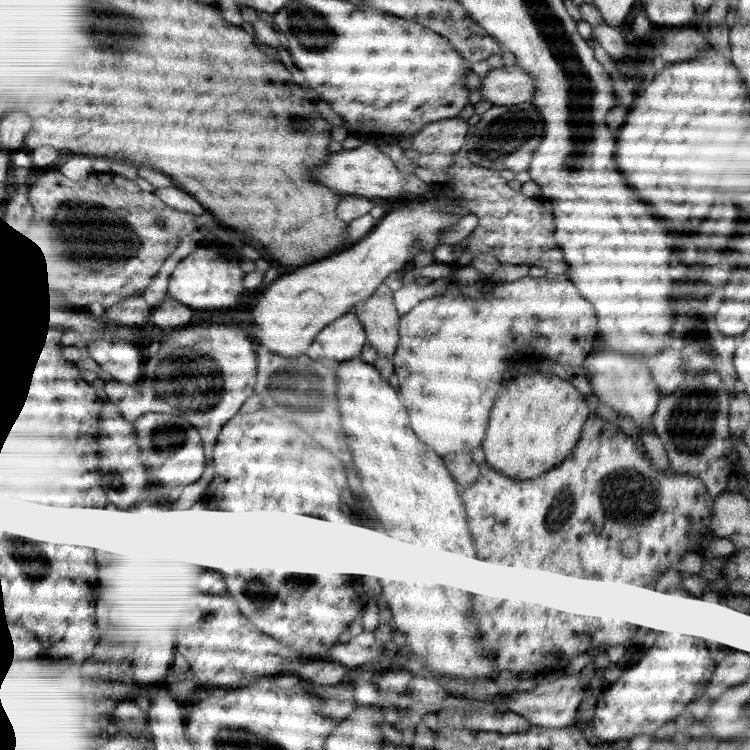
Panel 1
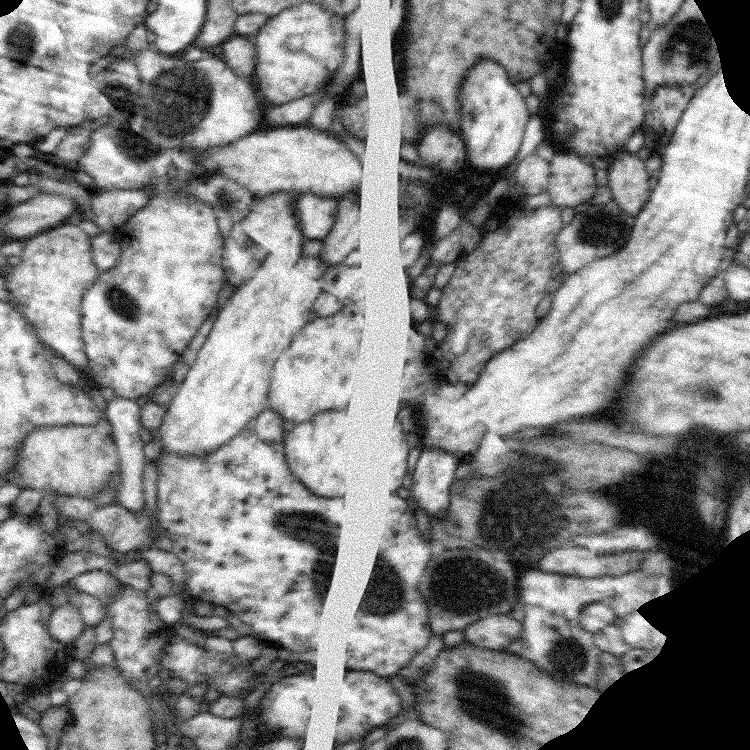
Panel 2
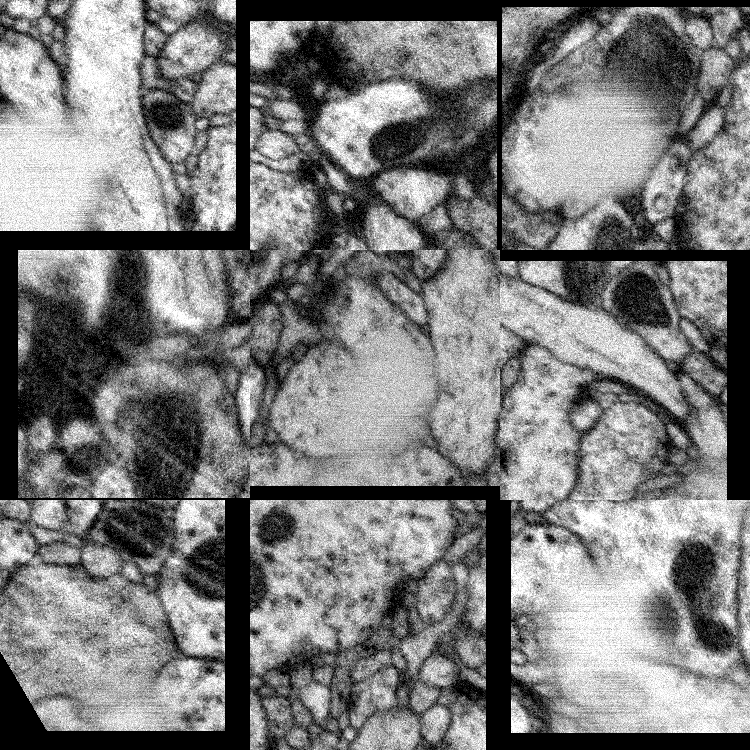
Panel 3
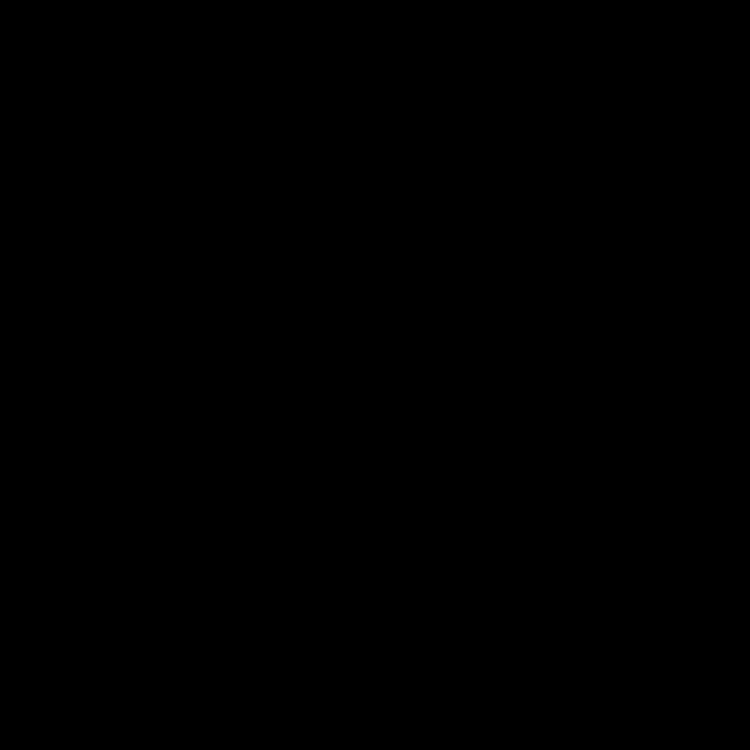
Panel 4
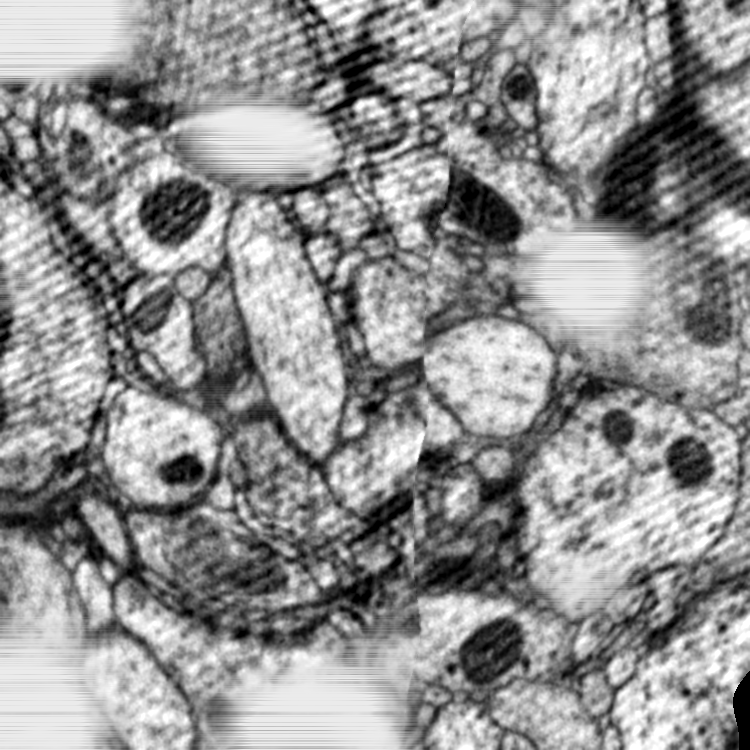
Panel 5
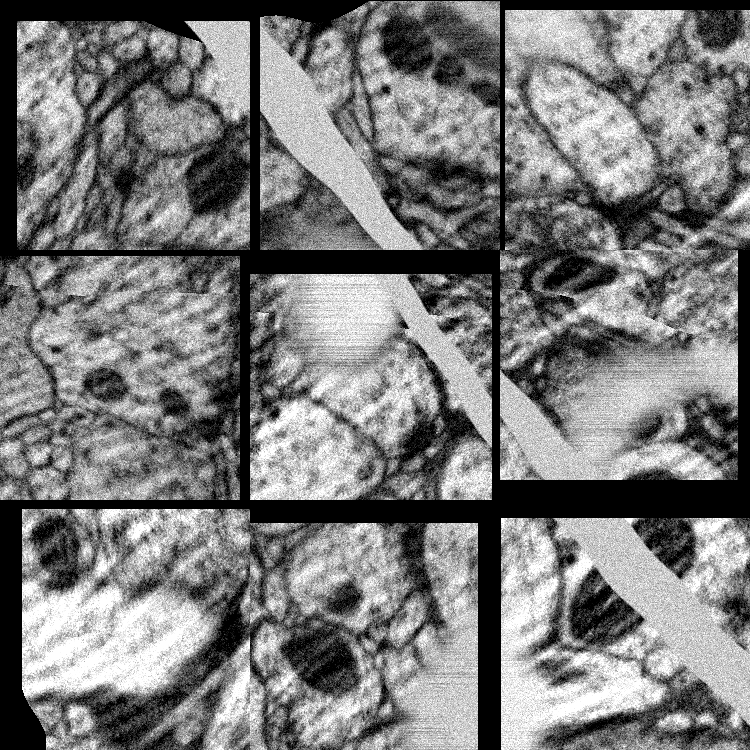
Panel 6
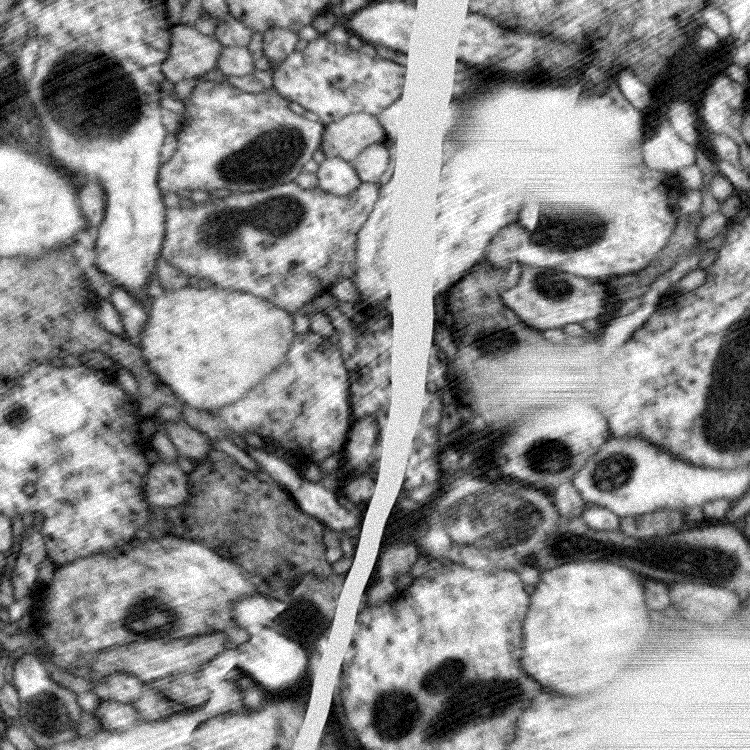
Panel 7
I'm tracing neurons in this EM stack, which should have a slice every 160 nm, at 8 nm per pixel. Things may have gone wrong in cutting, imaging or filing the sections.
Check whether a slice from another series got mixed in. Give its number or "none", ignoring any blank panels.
none

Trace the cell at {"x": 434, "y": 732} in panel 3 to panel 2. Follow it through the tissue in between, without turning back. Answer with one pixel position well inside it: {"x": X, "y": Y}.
{"x": 65, "y": 624}

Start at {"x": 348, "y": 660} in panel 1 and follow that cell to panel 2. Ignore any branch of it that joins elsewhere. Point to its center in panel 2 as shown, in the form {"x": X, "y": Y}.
{"x": 124, "y": 415}

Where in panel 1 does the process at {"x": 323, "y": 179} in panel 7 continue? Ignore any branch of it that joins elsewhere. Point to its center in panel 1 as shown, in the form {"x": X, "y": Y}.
{"x": 343, "y": 340}

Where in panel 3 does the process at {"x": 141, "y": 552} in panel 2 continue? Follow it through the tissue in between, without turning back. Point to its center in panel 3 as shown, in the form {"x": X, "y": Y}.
{"x": 525, "y": 675}

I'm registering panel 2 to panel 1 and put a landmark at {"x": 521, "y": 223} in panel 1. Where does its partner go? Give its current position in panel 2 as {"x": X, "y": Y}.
{"x": 495, "y": 325}

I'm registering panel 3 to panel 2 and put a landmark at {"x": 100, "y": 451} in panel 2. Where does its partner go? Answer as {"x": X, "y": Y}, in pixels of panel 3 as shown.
{"x": 548, "y": 538}

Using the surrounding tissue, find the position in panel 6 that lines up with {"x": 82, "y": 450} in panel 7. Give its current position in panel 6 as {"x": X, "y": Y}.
{"x": 164, "y": 355}

